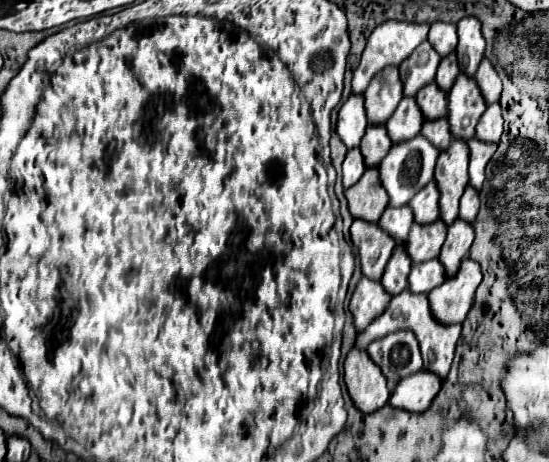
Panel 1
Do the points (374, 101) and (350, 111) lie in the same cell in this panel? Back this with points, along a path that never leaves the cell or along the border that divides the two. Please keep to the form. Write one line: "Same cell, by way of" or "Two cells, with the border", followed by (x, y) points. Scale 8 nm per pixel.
Two cells, with the border (363, 95), (365, 114), (368, 120), (368, 125)

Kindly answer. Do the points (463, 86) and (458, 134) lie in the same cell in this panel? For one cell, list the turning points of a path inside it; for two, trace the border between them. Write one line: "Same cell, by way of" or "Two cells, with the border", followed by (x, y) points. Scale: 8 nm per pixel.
Same cell, by way of (457, 122)

